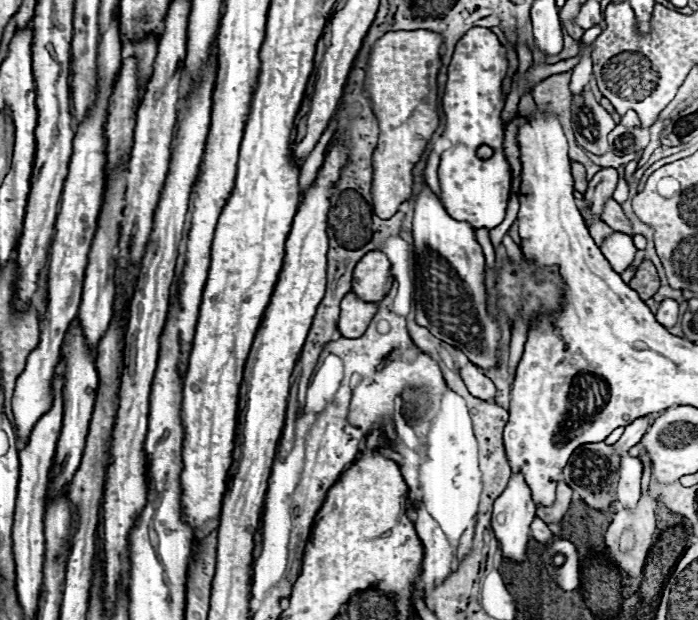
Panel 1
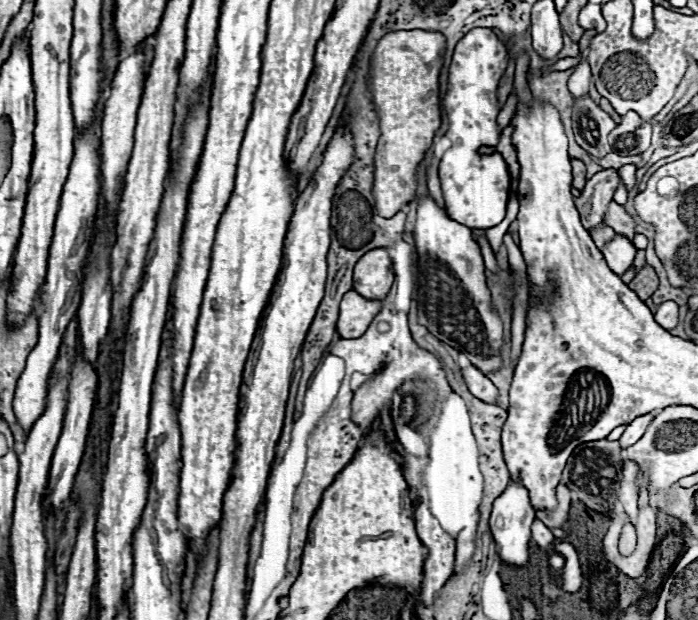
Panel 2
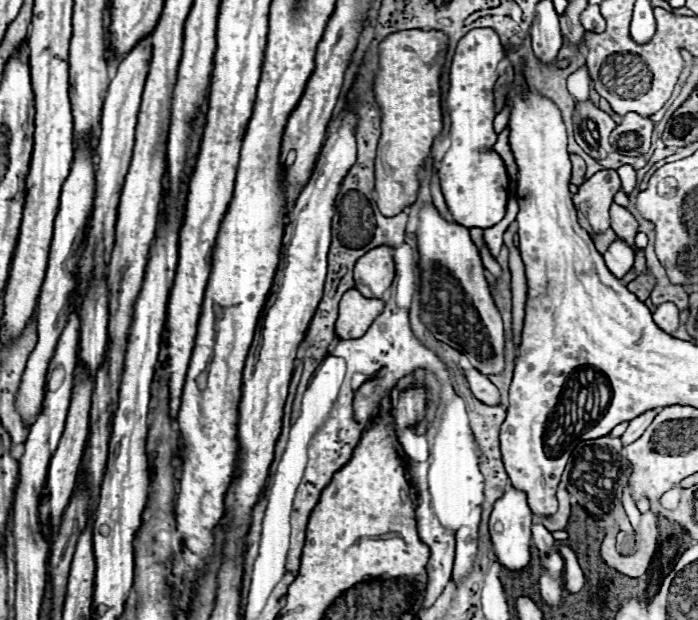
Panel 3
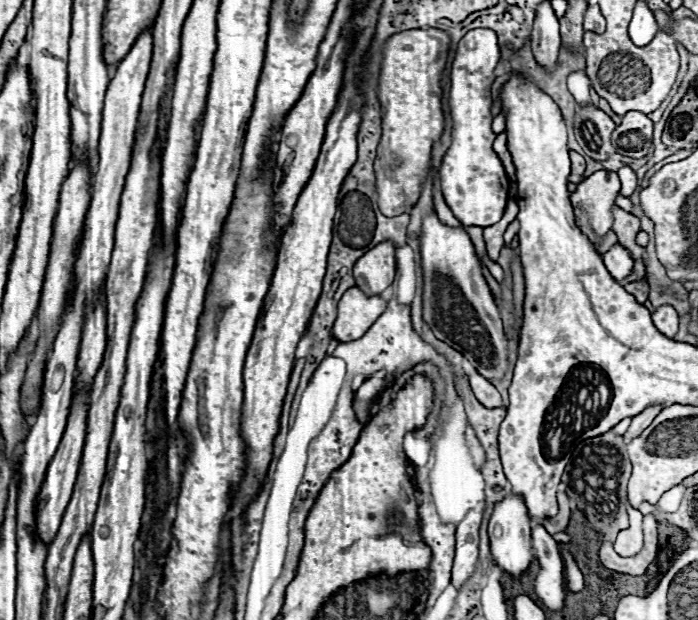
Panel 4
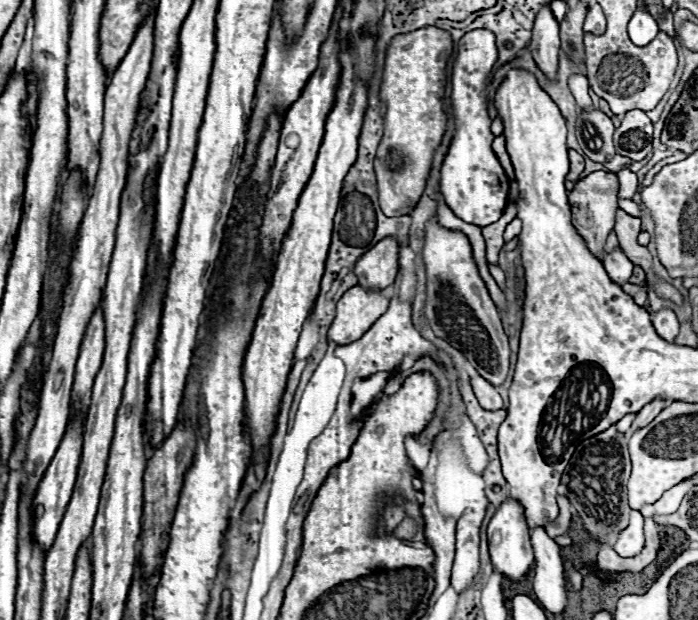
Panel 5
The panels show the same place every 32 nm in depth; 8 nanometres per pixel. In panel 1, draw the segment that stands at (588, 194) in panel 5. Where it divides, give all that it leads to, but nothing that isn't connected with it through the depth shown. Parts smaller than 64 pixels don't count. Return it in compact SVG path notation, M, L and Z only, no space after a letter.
M602 168L600 172L596 172L596 176L588 182L588 190L584 194L584 204L588 206L588 210L584 212L586 220L600 220L600 212L604 202L612 196L614 188L618 184L618 172L616 168Z

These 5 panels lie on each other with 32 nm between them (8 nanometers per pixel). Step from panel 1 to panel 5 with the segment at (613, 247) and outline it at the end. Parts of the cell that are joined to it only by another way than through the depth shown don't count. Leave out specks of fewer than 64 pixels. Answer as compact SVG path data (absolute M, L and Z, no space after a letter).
M616 248L614 252L608 252L608 254L606 254L604 268L606 268L608 276L610 276L616 284L622 284L622 282L626 282L626 280L632 276L634 264L628 260L628 256L622 252L622 248Z

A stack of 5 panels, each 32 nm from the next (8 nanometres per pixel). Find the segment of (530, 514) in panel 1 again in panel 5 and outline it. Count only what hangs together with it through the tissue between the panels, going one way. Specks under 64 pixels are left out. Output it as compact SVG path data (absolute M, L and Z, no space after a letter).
M506 498L496 508L496 514L492 516L492 520L488 524L488 546L490 546L492 564L498 572L502 572L504 576L508 576L514 582L524 578L524 574L528 574L528 570L534 562L534 554L532 554L532 546L530 546L530 530L526 524L526 516L522 516L522 504L518 504L518 500Z

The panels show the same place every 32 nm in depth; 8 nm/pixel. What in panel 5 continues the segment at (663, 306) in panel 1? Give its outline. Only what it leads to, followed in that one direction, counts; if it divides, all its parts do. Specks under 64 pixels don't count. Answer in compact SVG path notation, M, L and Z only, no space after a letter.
M662 308L662 310L654 312L652 324L654 324L656 332L668 342L674 342L674 338L678 336L678 318L676 318L674 310L670 310L670 308Z

